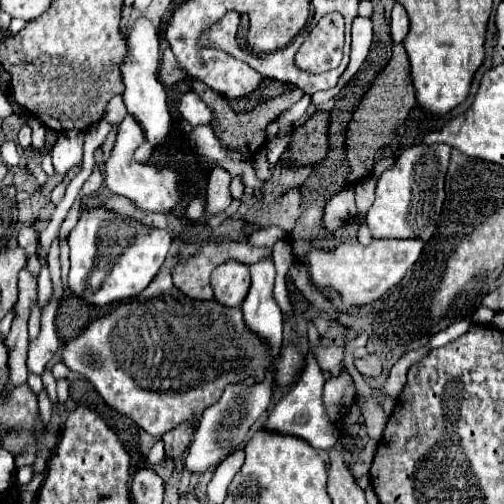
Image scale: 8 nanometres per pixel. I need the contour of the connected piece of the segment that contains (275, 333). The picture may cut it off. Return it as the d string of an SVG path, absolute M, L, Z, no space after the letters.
M265 257L251 267L251 289L241 305L245 323L251 331L269 343L271 351L277 353L283 343L283 313L273 297L275 265L271 257Z

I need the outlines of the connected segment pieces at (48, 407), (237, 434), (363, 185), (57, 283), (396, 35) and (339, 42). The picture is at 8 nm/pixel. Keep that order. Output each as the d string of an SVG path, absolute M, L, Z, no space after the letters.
M43 389L41 395L39 395L39 413L41 413L41 421L47 425L49 419L51 419L51 413L53 413L53 405L51 405L51 401L47 399L45 389Z
M267 369L267 377L261 383L247 381L241 385L229 385L225 389L225 393L221 395L221 399L215 405L207 407L207 411L203 413L201 423L193 435L195 439L193 439L187 459L185 459L185 467L191 473L209 471L213 465L223 461L233 451L233 447L239 447L239 443L245 441L251 425L257 423L257 419L267 411L267 405L271 401L271 393L273 393L271 373L273 373L273 369Z
M367 177L355 185L355 201L357 201L357 209L361 217L369 211L373 203L373 195L375 195L375 179Z
M56 235L48 254L48 265L53 285L53 295L58 305L61 302L64 293L63 284L61 280L59 255L60 255L60 246L58 241L58 235Z
M395 3L393 11L391 11L391 37L393 37L393 41L401 43L405 39L407 31L409 31L409 17L407 17L405 9L399 3Z
M329 13L315 25L295 55L295 67L307 73L331 71L343 57L343 17Z

